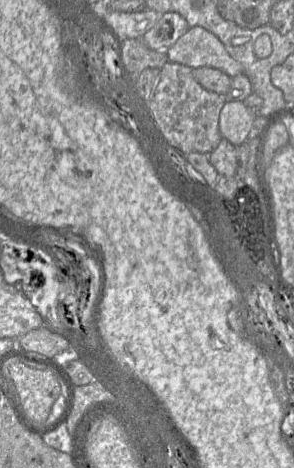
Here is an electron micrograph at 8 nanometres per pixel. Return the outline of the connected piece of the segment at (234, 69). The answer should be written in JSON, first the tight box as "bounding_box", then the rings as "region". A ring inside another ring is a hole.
{"bounding_box":[166,27,244,77],"region":[[[190,27],[166,53],[169,62],[192,69],[212,67],[229,77],[244,73],[244,67],[227,52],[222,42],[202,27]]]}

